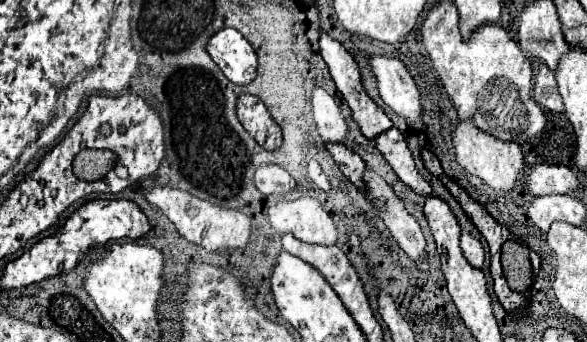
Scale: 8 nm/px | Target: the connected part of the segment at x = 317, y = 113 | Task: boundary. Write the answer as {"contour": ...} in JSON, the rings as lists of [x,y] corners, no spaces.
{"contour":[[[324,88],[312,90],[312,116],[324,142],[342,142],[348,126],[340,114],[340,108]]]}

